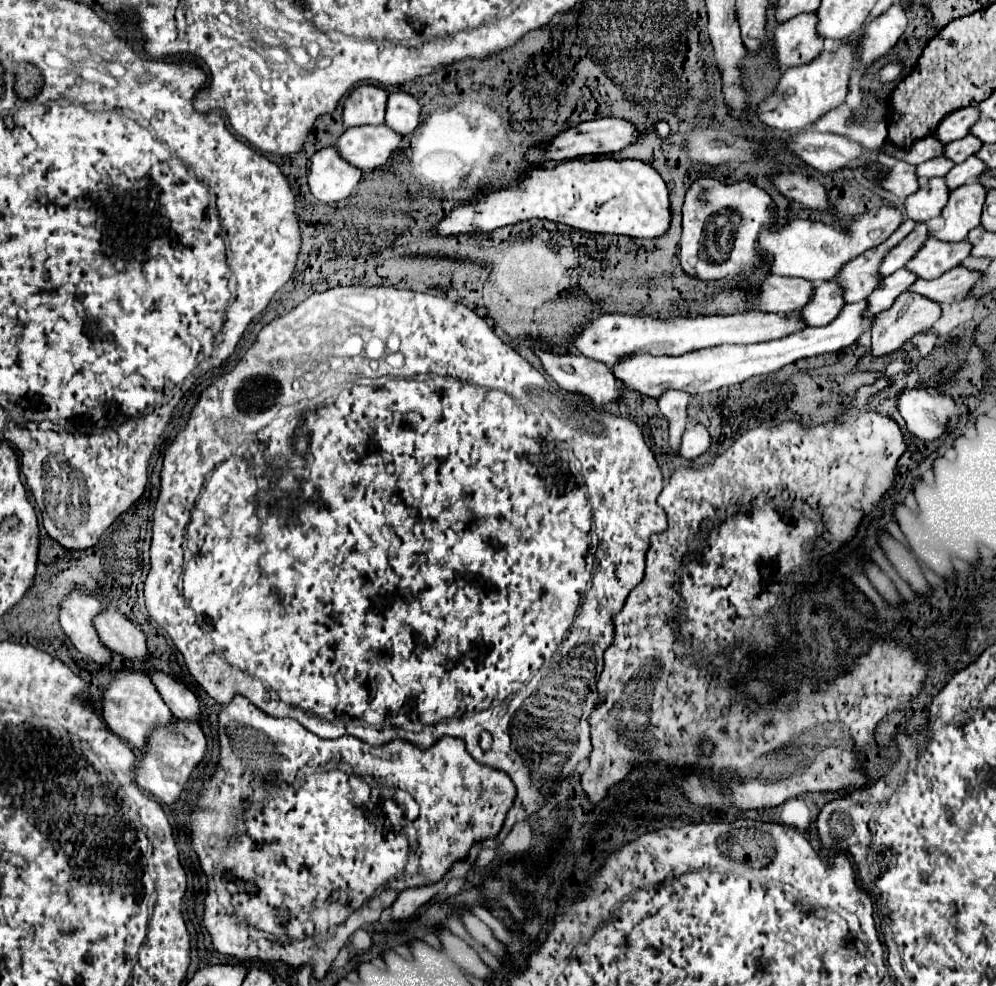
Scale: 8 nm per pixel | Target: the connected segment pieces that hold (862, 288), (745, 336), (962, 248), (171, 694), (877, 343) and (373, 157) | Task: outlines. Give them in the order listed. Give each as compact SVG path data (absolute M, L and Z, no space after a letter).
M903 220L903 224L879 246L859 254L857 258L845 262L841 266L841 270L837 272L837 276L833 278L841 290L843 290L843 300L847 304L851 302L859 302L867 298L867 292L871 292L871 288L875 288L875 284L879 284L879 260L883 260L883 252L891 250L891 246L899 244L899 240L903 240L903 236L907 236L911 230L915 228L913 220Z
M747 312L747 314L735 314L735 316L697 316L697 318L669 318L669 320L659 320L653 316L639 316L639 314L603 314L589 322L581 334L575 334L571 340L571 346L579 350L581 354L599 360L607 364L609 368L619 360L619 356L629 356L629 354L657 354L657 356L679 356L691 350L701 350L709 346L719 346L719 344L755 344L755 342L767 342L775 338L789 336L797 328L805 324L799 324L799 316L789 314L779 318L777 314L765 314L765 312Z
M925 240L917 254L905 264L905 268L917 278L931 280L935 276L941 276L949 268L959 266L961 260L967 258L967 252L971 252L971 244L967 242L947 244L939 240Z
M149 670L149 676L173 716L181 720L199 720L199 700L183 682L161 670Z
M903 292L893 302L891 308L887 308L879 316L875 316L873 326L871 326L871 354L883 356L883 354L891 354L895 350L899 350L899 346L903 342L907 342L913 334L929 330L939 320L939 316L941 316L941 308L935 302L927 300L925 296L915 296L915 294Z
M385 124L347 128L337 140L339 156L355 168L367 172L383 166L397 150L401 136L395 136Z

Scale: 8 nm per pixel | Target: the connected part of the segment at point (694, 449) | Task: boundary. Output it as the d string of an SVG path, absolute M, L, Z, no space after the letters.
M689 424L681 438L679 456L693 460L693 458L701 456L709 448L709 444L711 444L711 438L709 438L707 428L703 424Z

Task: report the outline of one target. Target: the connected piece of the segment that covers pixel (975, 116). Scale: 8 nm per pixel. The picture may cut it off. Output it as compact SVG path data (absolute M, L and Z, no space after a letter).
M955 110L951 114L947 114L939 126L935 128L933 136L943 142L949 144L953 140L959 140L963 136L969 134L971 124L975 124L975 120L979 120L979 112L977 110Z

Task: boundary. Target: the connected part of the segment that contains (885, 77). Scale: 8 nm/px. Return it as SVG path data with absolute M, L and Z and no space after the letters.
M889 62L889 64L885 64L879 70L879 82L881 84L889 84L889 82L897 80L899 74L901 74L901 70L903 70L903 64L901 62Z

